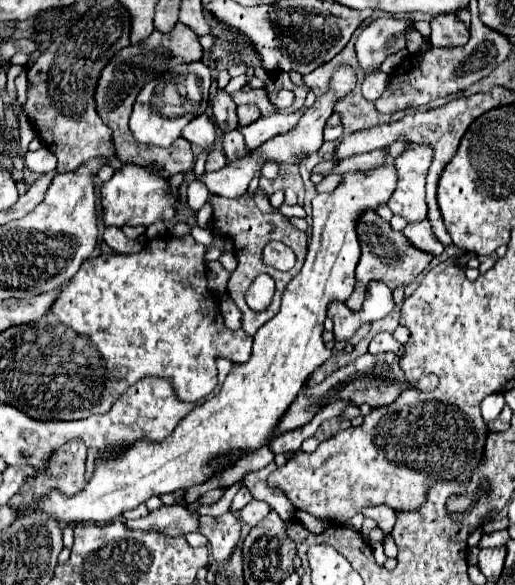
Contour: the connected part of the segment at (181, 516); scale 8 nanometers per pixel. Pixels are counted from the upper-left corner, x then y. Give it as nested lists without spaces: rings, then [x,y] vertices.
[[[160,506],[158,510],[150,512],[138,520],[126,520],[130,530],[156,530],[168,536],[184,536],[190,532],[198,532],[198,512],[188,510],[186,506]]]

